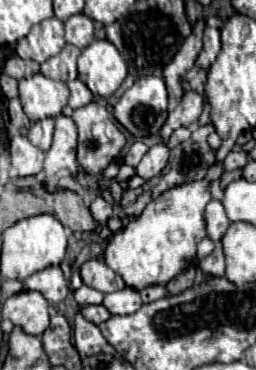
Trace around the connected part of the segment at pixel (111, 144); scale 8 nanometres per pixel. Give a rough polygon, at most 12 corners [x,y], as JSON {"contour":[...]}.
{"contour":[[106,107],[72,115],[78,161],[102,173],[126,143]]}

